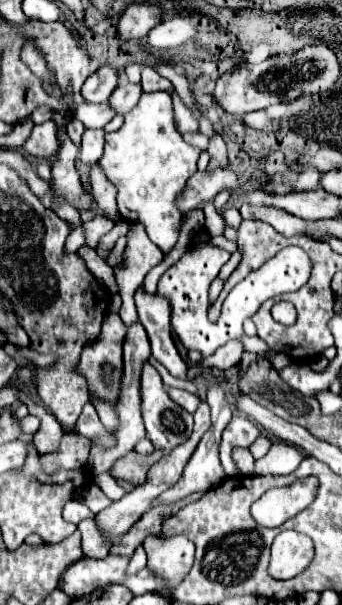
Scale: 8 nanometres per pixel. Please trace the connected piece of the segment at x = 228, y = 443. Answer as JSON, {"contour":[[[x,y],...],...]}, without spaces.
{"contour":[[[234,415],[228,427],[222,433],[220,441],[220,461],[228,477],[236,475],[236,465],[232,461],[232,449],[234,447],[250,447],[252,441],[260,435],[256,423],[248,421],[246,415]]]}

